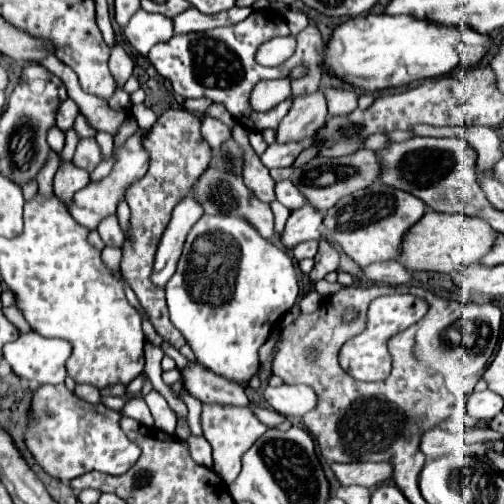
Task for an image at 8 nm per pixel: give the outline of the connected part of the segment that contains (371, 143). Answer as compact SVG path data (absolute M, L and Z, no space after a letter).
M375 134L365 140L364 147L373 151L385 148L390 143L389 138L384 134Z

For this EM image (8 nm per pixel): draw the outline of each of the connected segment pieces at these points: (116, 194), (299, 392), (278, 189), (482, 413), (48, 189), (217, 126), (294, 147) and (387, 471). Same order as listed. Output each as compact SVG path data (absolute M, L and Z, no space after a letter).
M139 130L135 136L131 136L123 148L117 152L117 162L111 170L111 174L107 178L103 178L101 182L89 182L85 188L81 188L79 192L75 192L73 196L73 202L69 206L69 214L75 218L75 222L79 222L81 226L89 228L89 230L95 230L97 224L109 216L109 214L115 214L115 208L117 208L117 202L125 196L125 190L129 188L129 184L133 184L135 180L139 180L147 168L149 168L149 154L143 150L141 146L141 140L147 132Z
M267 386L263 392L263 398L265 402L279 414L287 416L287 418L301 418L305 412L309 412L315 402L317 402L317 396L315 392L309 388L309 386Z
M287 180L275 184L275 194L277 194L277 200L283 206L287 206L291 212L307 204L307 198L303 198L303 194L299 194L299 188L293 182L287 182Z
M491 390L485 392L475 392L469 398L469 414L477 420L491 420L493 416L497 416L503 408L503 398Z
M50 150L45 165L37 175L38 190L41 196L45 196L45 198L54 196L53 180L58 167L59 156L55 151Z
M205 116L201 120L201 134L203 138L207 140L207 144L211 148L219 148L229 136L231 136L231 128L225 126L221 120L217 118L211 118L211 116Z
M275 142L261 154L261 162L267 168L287 168L295 162L299 152L305 150L305 146L307 142L285 142L285 144Z
M331 462L331 470L335 472L341 486L377 486L391 478L391 464L387 462L351 462L351 464L339 464Z

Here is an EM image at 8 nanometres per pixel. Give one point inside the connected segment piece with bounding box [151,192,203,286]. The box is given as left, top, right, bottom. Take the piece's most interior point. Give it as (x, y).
(187, 212)

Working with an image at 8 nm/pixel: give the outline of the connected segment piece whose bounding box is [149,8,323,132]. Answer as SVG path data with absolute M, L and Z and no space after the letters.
M253 10L251 16L247 16L243 22L227 26L227 28L215 28L207 32L191 32L191 34L177 34L169 42L157 44L149 52L151 64L157 68L157 72L167 78L173 86L173 92L183 96L183 98L209 98L217 104L223 104L229 114L237 120L237 124L245 126L247 130L261 132L265 128L277 130L281 118L289 112L291 98L279 102L275 108L267 112L255 112L251 108L249 96L255 88L257 82L261 80L271 80L271 78L287 78L291 68L297 64L305 64L309 68L305 78L291 80L291 96L307 94L319 90L321 84L321 74L323 74L323 38L317 30L317 26L309 24L305 30L297 34L297 50L295 54L285 60L279 66L261 66L255 60L255 54L261 44L277 38L277 36L289 36L289 28L285 18L273 10Z

